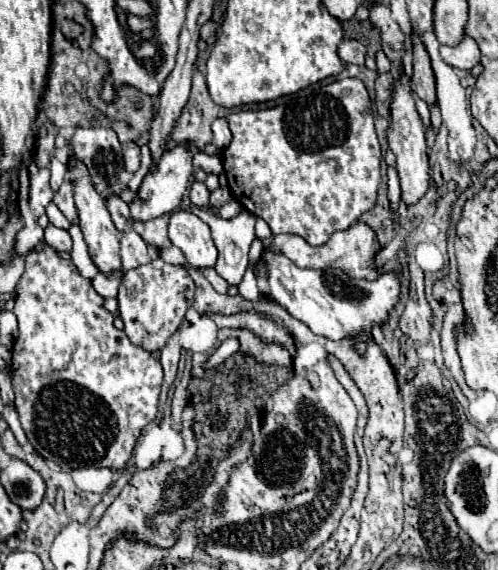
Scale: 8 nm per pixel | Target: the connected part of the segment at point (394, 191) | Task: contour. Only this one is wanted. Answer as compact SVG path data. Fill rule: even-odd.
M388 167L388 199L390 199L390 207L398 209L398 205L400 205L400 183L398 183L398 173L394 167Z

